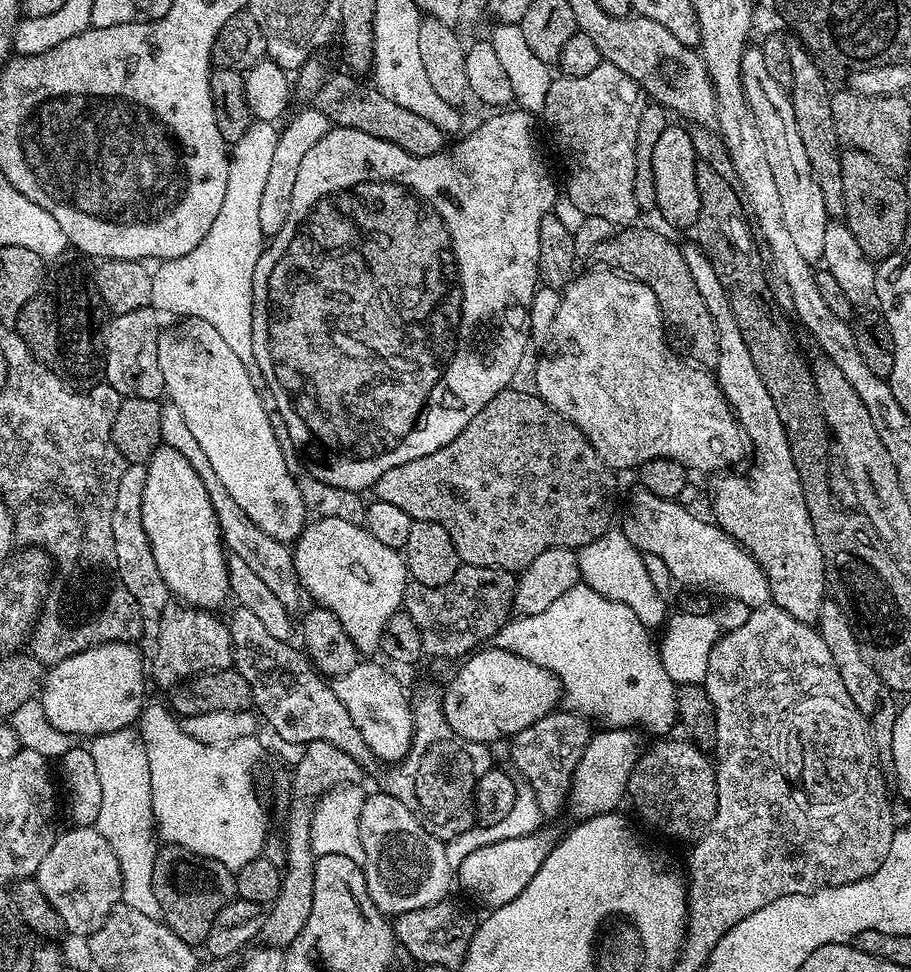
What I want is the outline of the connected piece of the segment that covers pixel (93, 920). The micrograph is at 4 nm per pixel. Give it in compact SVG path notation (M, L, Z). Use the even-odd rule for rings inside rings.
M72 826L69 829L57 835L54 846L50 846L50 854L42 858L42 866L38 866L34 878L50 906L58 910L65 929L69 933L90 934L121 903L122 870L110 844L95 827Z

